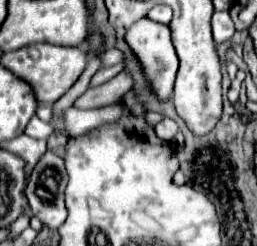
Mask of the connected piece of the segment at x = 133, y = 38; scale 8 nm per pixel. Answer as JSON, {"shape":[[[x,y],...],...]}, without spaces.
{"shape":[[[140,18],[128,28],[126,42],[138,54],[158,98],[170,98],[178,72],[178,56],[170,40],[170,28],[150,18]]]}

